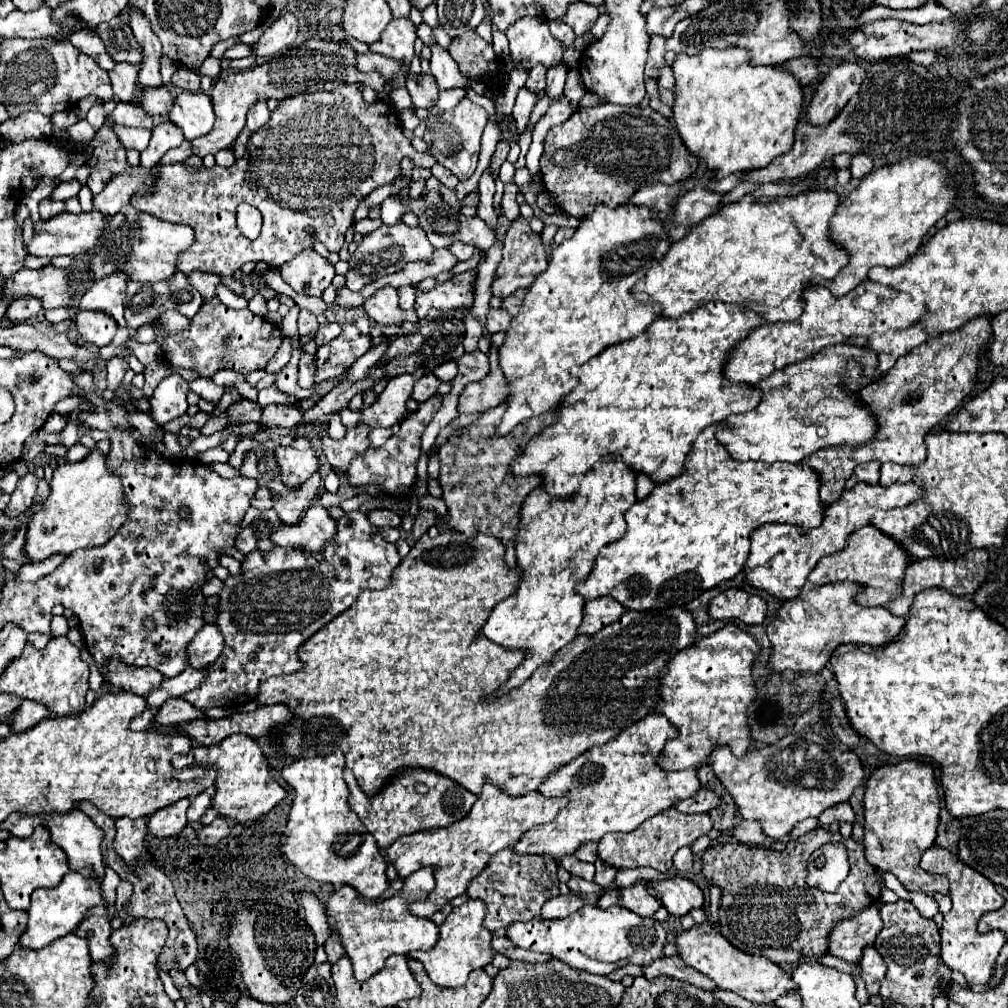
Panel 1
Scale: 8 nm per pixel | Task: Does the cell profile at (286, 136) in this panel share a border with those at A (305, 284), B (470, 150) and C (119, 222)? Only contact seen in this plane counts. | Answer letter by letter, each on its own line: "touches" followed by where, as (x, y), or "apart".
A: touches (295, 256)
B: touches (432, 156)
C: touches (172, 222)

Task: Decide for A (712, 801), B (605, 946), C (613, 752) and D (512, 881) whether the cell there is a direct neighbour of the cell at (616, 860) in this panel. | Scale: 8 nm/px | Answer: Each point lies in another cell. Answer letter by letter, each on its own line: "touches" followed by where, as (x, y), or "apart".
A: touches (689, 812)
B: apart
C: touches (638, 825)
D: apart

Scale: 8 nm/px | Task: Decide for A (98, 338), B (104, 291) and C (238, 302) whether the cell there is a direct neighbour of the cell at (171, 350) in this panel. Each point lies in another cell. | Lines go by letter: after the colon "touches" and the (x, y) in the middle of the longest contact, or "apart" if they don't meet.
A: apart
B: apart
C: touches (230, 307)

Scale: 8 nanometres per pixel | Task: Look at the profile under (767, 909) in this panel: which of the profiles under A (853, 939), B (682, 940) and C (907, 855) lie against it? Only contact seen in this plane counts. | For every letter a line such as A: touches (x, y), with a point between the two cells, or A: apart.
A: touches (843, 920)
B: touches (748, 953)
C: touches (867, 860)

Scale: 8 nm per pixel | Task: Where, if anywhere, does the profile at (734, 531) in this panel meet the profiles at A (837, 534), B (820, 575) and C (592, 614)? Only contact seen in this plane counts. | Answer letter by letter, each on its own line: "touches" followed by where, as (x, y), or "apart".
A: touches (780, 522)
B: apart
C: touches (611, 597)

